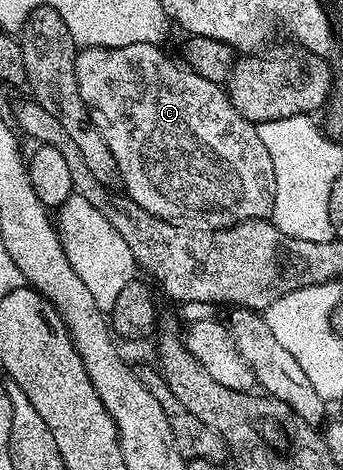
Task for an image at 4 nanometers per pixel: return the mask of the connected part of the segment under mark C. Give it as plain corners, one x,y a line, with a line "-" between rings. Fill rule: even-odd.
137,43
129,47
117,47
116,49
88,49
78,50
75,58
75,70
77,71
77,87
81,91
81,99
93,114
93,120
99,126
105,143
109,143
109,151
113,151
113,159
117,159
119,176
122,188
131,185
131,173
147,173
147,177
155,177
159,185
163,185
163,193
171,193
171,197
179,197
183,205
191,205
191,215
201,213
216,213
219,217
228,217
228,222
261,221
270,218
275,202
275,176
273,175
273,159
269,151
265,151
265,143
261,143
261,135
258,128
252,122
246,121
233,107
233,103
227,97
226,88
217,83
209,83
209,79
201,79
193,70
182,64
174,65
163,54
164,50
158,45

